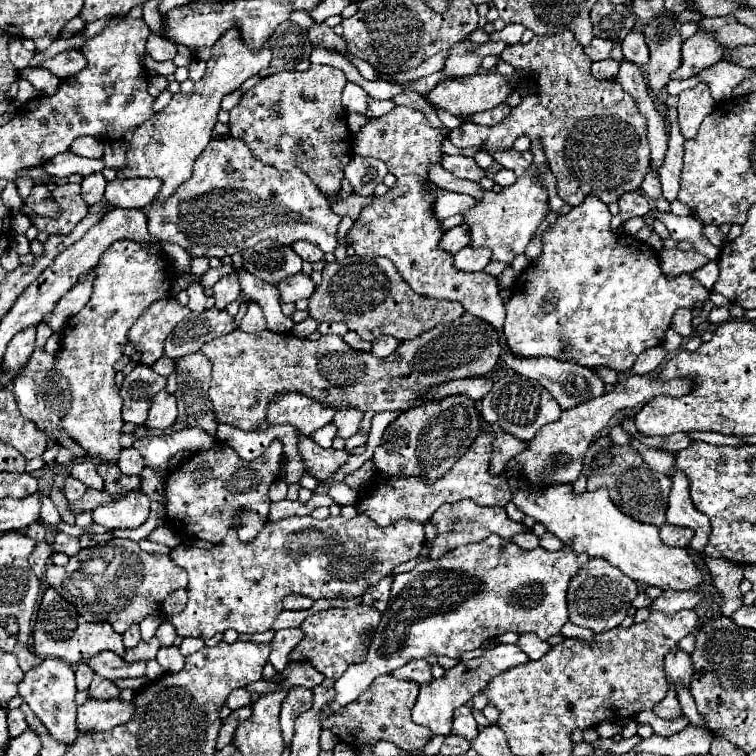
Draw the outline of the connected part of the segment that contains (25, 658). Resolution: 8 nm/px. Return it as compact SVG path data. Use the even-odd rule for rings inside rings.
M18 642L18 644L16 644L14 652L18 654L18 662L20 662L20 668L22 668L24 672L28 672L32 666L36 666L36 664L40 664L40 662L42 662L42 658L40 658L40 656L36 656L36 654L32 654L32 652L28 650L28 646L26 646L26 644L22 644L22 642Z

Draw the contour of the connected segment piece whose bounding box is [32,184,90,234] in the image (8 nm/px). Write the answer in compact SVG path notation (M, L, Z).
M80 184L56 186L52 190L52 198L60 208L58 218L42 218L38 214L32 216L32 224L48 234L68 234L90 210L88 202L82 200Z

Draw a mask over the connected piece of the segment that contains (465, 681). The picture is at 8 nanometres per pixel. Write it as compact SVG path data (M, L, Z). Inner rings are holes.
M498 644L490 650L486 650L478 658L466 660L466 662L460 660L454 668L446 670L446 674L442 678L438 678L438 680L434 678L432 682L420 686L418 700L412 708L412 720L420 726L430 728L434 734L448 736L452 730L452 716L454 716L454 710L458 706L464 706L466 702L470 702L474 698L474 694L478 694L496 674L500 674L512 666L524 664L524 662L528 662L528 656L514 644Z

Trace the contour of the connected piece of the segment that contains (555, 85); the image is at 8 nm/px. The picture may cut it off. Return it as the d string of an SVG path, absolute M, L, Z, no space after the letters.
M562 32L558 36L534 36L528 44L512 44L508 46L502 56L504 62L530 70L536 80L538 92L532 96L522 98L522 104L512 108L510 116L504 118L504 122L496 126L478 126L472 122L464 122L458 128L450 132L450 142L456 148L510 148L514 140L522 134L528 134L530 140L540 138L542 146L546 150L552 174L558 180L558 192L560 198L570 204L578 206L584 202L588 194L594 194L606 204L618 202L618 198L626 192L634 192L640 188L644 176L648 174L650 166L650 146L646 140L646 118L638 112L636 102L632 102L632 96L622 90L620 82L616 80L598 80L590 72L590 58L584 54L582 46L574 40L572 32Z

